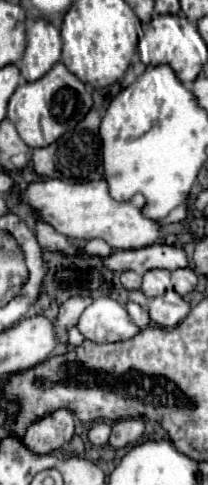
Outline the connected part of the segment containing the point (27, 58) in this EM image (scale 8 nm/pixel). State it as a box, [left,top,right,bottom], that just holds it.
[20,18,62,82]

